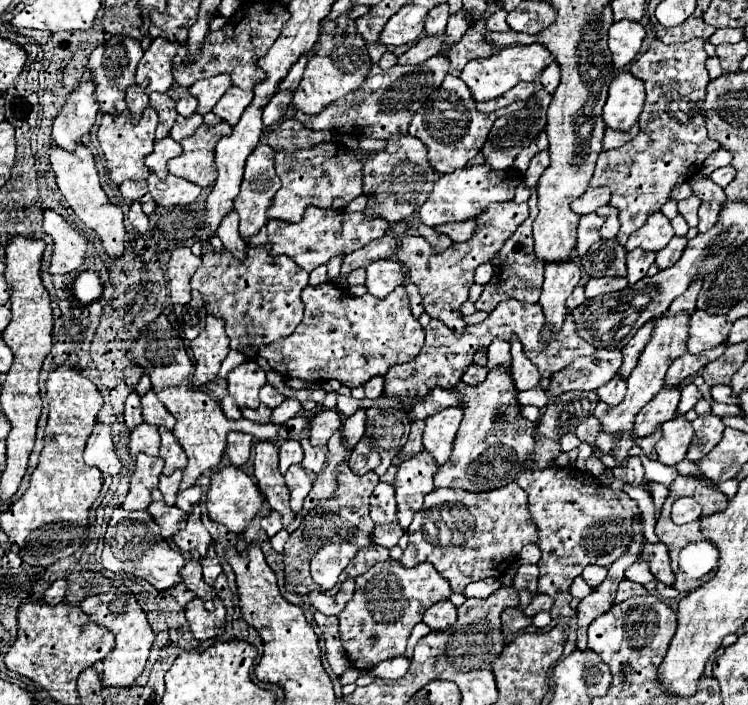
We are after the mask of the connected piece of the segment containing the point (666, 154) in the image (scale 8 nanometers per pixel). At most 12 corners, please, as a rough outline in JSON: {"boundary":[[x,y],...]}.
{"boundary":[[653,40],[641,132],[597,158],[625,246],[721,148],[701,108],[705,40]]}

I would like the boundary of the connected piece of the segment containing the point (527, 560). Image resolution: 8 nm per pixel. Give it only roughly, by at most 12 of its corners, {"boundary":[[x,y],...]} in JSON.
{"boundary":[[525,546],[519,554],[519,564],[537,564],[541,550]]}

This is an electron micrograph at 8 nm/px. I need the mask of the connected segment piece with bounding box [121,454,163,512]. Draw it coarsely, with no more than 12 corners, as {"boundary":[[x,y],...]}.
{"boundary":[[139,454],[121,508],[147,510],[163,460]]}

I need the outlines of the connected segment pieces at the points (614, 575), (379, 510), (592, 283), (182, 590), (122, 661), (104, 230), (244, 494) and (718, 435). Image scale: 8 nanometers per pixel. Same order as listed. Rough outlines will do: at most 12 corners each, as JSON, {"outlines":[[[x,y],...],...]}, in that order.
{"outlines":[[[643,532],[629,552],[611,564],[601,586],[585,596],[577,608],[577,648],[587,648],[589,624],[609,612],[623,572],[641,552]],[[379,482],[371,496],[371,520],[397,522],[393,486]],[[591,278],[585,296],[619,292],[629,286],[627,278]],[[177,584],[167,590],[167,594],[177,600],[179,606],[195,598],[193,592],[185,588],[185,584]],[[129,588],[85,598],[81,610],[115,634],[105,686],[131,686],[155,634]],[[87,146],[47,150],[71,210],[103,240],[125,250],[123,210],[109,202]],[[235,466],[211,474],[211,520],[241,534],[265,498]],[[703,414],[693,420],[695,438],[687,460],[707,456],[723,438],[719,416]]]}

